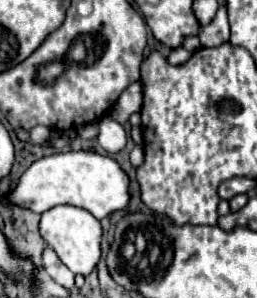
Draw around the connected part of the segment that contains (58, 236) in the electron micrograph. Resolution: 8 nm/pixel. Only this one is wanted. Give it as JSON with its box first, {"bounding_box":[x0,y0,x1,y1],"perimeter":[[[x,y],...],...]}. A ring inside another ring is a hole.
{"bounding_box":[40,205,102,275],"perimeter":[[[58,205],[42,213],[40,217],[40,235],[46,241],[48,247],[56,251],[60,261],[74,273],[74,275],[88,275],[96,269],[96,263],[100,259],[100,239],[102,239],[102,227],[100,221],[94,219],[88,211],[82,211],[80,207],[70,205]]]}

